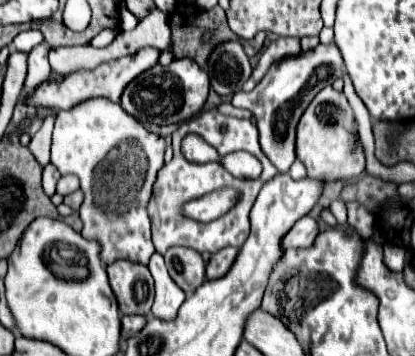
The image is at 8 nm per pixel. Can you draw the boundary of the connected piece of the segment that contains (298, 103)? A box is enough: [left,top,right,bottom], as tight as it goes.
[232,45,344,173]

